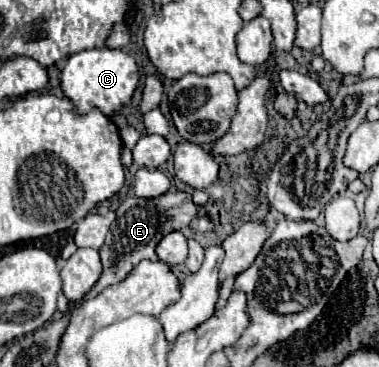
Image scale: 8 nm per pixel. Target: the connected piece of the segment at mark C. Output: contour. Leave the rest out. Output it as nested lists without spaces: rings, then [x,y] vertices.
[[[86,49],[74,53],[66,59],[66,65],[60,73],[60,87],[66,99],[74,103],[76,115],[86,115],[92,109],[102,111],[106,117],[114,117],[120,109],[132,99],[140,81],[136,61],[122,53],[120,49]]]

